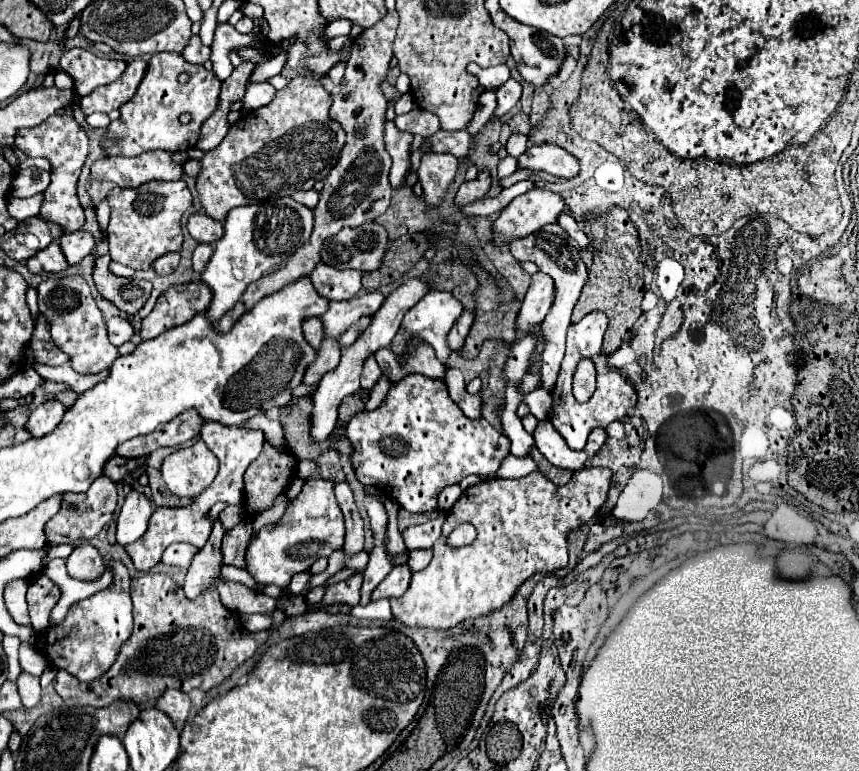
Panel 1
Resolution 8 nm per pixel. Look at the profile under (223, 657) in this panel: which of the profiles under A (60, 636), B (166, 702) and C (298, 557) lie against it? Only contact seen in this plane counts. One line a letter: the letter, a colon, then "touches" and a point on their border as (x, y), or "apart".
A: touches (119, 649)
B: touches (171, 688)
C: apart

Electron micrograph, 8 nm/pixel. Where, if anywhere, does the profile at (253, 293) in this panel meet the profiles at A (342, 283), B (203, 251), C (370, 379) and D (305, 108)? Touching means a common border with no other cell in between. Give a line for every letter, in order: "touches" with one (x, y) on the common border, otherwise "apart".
A: touches (314, 266)
B: apart
C: apart
D: touches (343, 134)

